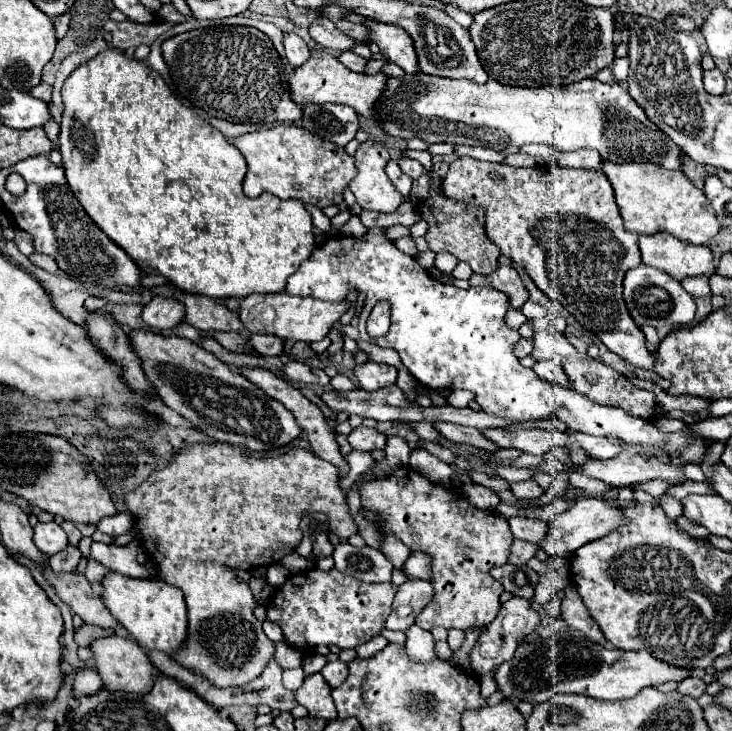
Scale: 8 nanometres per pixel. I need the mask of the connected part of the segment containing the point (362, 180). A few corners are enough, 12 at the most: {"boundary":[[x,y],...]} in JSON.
{"boundary":[[376,140],[358,146],[350,182],[362,210],[394,212],[404,198]]}

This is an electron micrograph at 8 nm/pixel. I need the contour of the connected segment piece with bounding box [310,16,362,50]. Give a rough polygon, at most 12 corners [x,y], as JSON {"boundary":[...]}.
{"boundary":[[326,16],[310,24],[310,36],[330,50],[362,44],[340,32]]}

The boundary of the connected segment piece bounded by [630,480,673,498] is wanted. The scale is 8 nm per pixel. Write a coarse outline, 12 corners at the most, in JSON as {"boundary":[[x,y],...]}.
{"boundary":[[652,480],[633,484],[632,491],[643,490],[654,498],[660,497],[673,485],[666,481]]}

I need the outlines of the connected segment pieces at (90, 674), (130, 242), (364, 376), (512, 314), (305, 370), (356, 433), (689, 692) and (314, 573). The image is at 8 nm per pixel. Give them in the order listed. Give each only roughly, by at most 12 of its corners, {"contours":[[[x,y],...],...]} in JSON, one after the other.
{"contours":[[[80,670],[74,680],[74,697],[102,690],[94,670]],[[124,52],[62,86],[86,214],[186,292],[284,292],[304,204]],[[372,362],[354,364],[364,390],[394,384],[394,366]],[[510,308],[506,312],[506,324],[518,330],[524,322],[524,316],[520,310]],[[288,362],[282,372],[298,384],[330,384],[324,370]],[[358,426],[348,436],[352,448],[382,450],[388,440],[376,428]],[[690,676],[678,684],[682,696],[700,698],[706,684],[700,678]],[[336,568],[290,574],[266,620],[290,648],[356,648],[396,586]]]}

